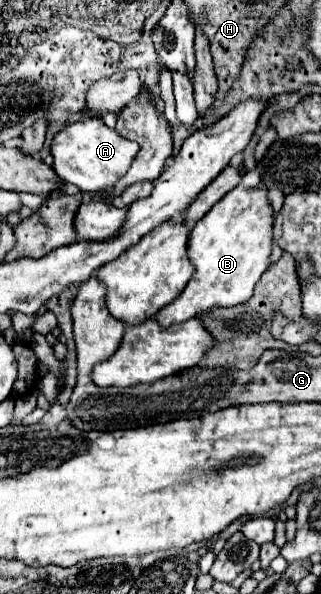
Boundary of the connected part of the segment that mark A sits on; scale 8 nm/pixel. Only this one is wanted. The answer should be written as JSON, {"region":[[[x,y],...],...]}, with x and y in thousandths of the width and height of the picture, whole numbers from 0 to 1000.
{"region":[[[283,197],[271,204],[240,204],[209,210],[190,224],[171,227],[159,258],[171,264],[171,291],[202,305],[240,311],[259,325],[308,325],[346,322],[358,308],[396,291],[408,281],[433,244],[421,237],[383,234],[358,217],[340,217],[308,197]]]}

